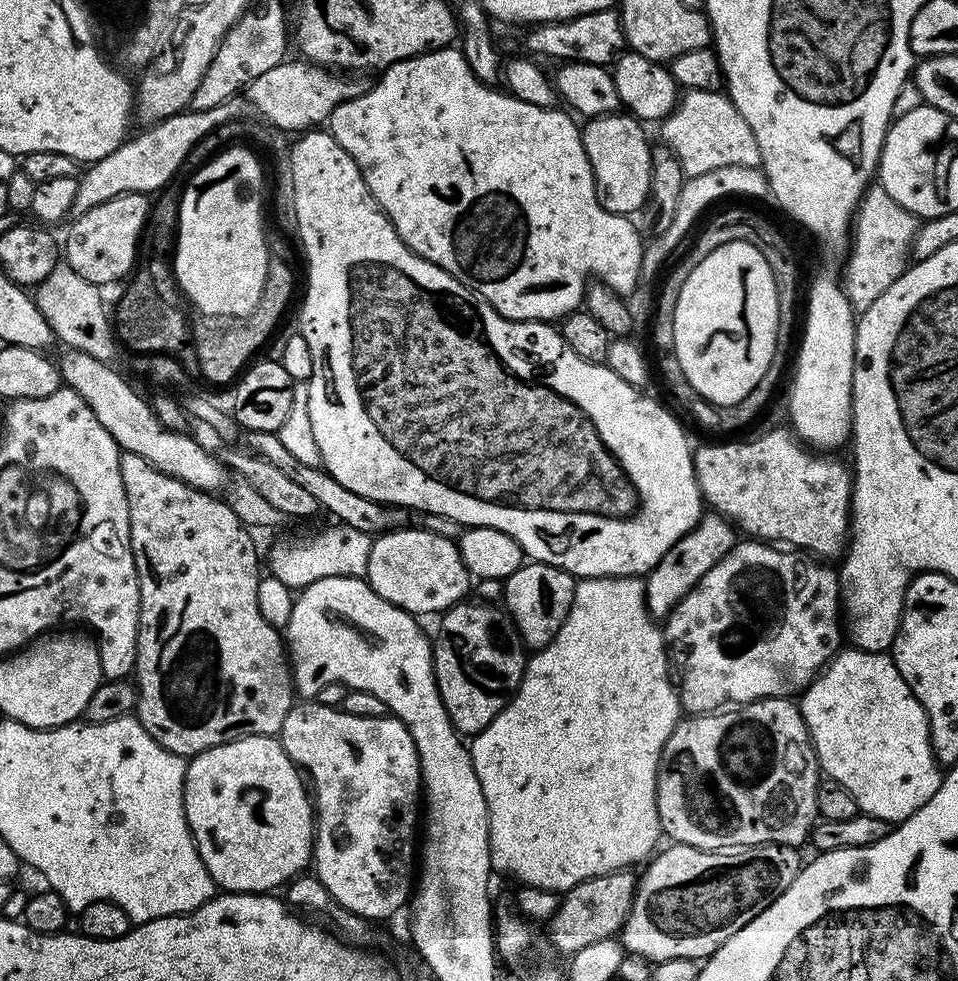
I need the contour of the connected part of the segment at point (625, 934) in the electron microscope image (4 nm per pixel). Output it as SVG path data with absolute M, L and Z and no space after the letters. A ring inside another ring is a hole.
M675 842L667 845L665 852L657 851L647 861L644 873L639 873L636 892L632 896L632 905L624 927L618 933L618 939L625 953L641 956L649 962L686 958L703 961L712 956L742 926L746 926L766 906L770 906L794 882L802 867L800 852L781 844L759 844L753 848L725 850L722 852L704 852L700 848L691 848Z

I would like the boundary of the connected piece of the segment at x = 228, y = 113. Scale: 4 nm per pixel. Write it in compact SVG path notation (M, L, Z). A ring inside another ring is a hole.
M243 95L232 96L218 106L208 110L189 109L177 112L166 119L143 129L138 136L125 139L106 158L91 161L88 173L79 177L71 215L73 217L86 214L86 210L94 210L94 206L102 206L110 198L118 198L122 194L142 192L156 194L169 187L176 176L176 171L184 164L184 159L197 147L200 139L211 134L215 129L229 125L232 120L245 114L248 104Z

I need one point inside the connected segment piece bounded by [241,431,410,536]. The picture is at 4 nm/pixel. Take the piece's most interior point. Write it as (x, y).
(368, 516)

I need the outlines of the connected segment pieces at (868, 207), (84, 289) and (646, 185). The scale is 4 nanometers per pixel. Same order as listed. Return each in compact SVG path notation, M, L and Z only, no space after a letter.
M880 183L868 185L856 208L850 251L846 256L848 265L842 275L842 287L857 313L865 312L873 302L882 298L882 294L886 294L886 290L890 290L890 286L894 286L902 273L908 271L917 227L917 216L910 214L906 206L898 206Z
M59 264L41 284L37 285L34 299L39 312L46 318L53 337L66 344L71 351L90 354L104 363L114 360L118 344L111 319L106 316L101 287L82 278L67 264Z
M631 114L597 116L582 128L586 158L590 158L600 205L619 216L631 217L632 212L639 213L651 194L653 145L644 137L644 128L645 125Z

